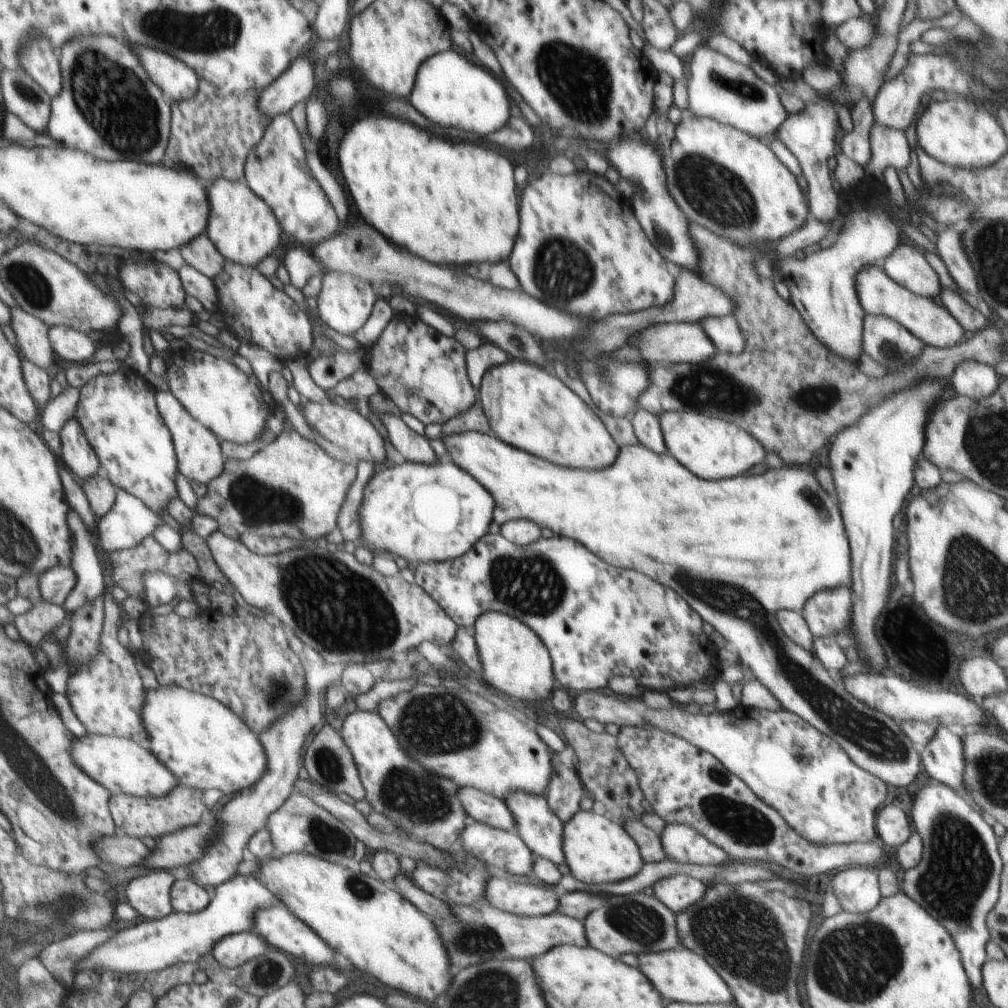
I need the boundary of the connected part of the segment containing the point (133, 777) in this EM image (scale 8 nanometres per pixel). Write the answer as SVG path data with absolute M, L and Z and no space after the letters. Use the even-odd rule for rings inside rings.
M87 733L75 737L72 744L73 760L92 779L107 787L113 795L134 797L164 797L181 786L180 780L144 744L125 737Z

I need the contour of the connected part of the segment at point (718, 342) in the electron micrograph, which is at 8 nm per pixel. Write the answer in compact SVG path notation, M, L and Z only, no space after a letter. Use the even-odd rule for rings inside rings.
M733 314L720 317L706 316L697 322L703 334L714 344L717 352L739 355L744 345L744 336Z

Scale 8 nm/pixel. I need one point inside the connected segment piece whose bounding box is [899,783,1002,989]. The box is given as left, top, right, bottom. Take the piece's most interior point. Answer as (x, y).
(957, 879)

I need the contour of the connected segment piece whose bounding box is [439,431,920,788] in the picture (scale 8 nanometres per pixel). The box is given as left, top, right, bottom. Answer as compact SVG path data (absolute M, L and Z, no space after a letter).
M465 431L443 435L439 438L452 463L457 464L473 478L476 478L477 482L483 484L487 490L493 490L493 494L497 494L497 518L493 518L493 522L503 525L504 522L515 520L515 518L531 520L541 528L549 528L555 536L567 536L567 538L577 538L577 542L585 542L585 546L589 546L589 550L593 550L593 554L601 554L601 558L605 558L605 562L609 562L611 566L621 566L627 570L637 570L641 574L649 574L649 578L657 578L657 582L665 582L665 586L669 586L671 590L677 590L677 594L685 594L685 598L689 598L689 606L693 606L693 610L697 610L697 614L701 614L701 618L705 618L705 622L713 626L725 638L726 649L738 654L740 664L748 668L748 676L763 683L765 688L768 688L770 693L781 703L783 709L800 715L802 719L805 719L805 722L812 724L818 731L821 731L821 734L832 738L845 750L848 757L858 767L861 767L861 770L868 771L869 774L875 775L889 786L899 788L899 786L907 786L909 782L913 782L917 768L919 768L920 756L917 756L917 752L913 752L912 742L907 744L908 735L905 735L903 730L897 726L897 722L889 718L889 715L884 715L881 711L867 706L864 702L850 695L841 682L826 671L810 651L803 650L791 642L777 624L776 614L781 609L800 611L804 602L820 590L836 589L836 586L839 585L850 588L849 547L840 510L837 510L837 504L819 488L819 484L815 482L815 478L809 472L799 470L799 468L787 468L782 464L780 468L773 471L763 472L760 470L759 472L737 475L737 478L709 481L697 478L671 455L650 451L648 447L644 447L639 442L622 446L612 464L604 469L570 469L553 464L541 457L533 456L517 447L509 446L509 443L503 442L490 432Z

